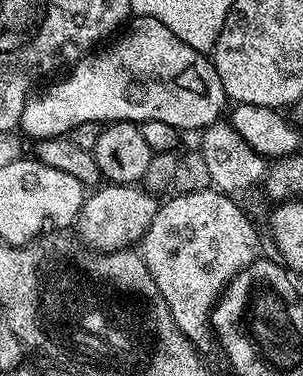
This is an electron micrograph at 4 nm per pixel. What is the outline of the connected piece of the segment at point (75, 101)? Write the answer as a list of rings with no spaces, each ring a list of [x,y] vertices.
[[[138,16],[109,43],[82,56],[68,69],[69,76],[51,85],[45,96],[26,99],[19,125],[26,137],[45,140],[48,136],[64,136],[79,122],[92,120],[158,120],[178,130],[204,130],[222,117],[221,107],[227,104],[227,97],[212,59],[175,38],[163,22]]]

